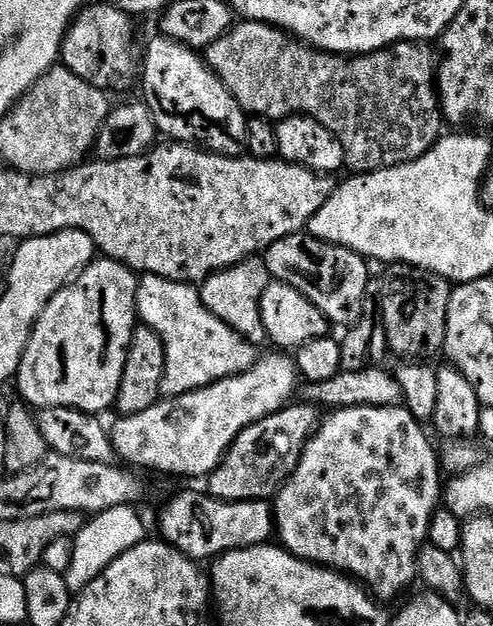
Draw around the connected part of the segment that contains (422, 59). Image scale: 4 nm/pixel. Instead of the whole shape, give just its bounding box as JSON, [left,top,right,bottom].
[205,19,445,173]

